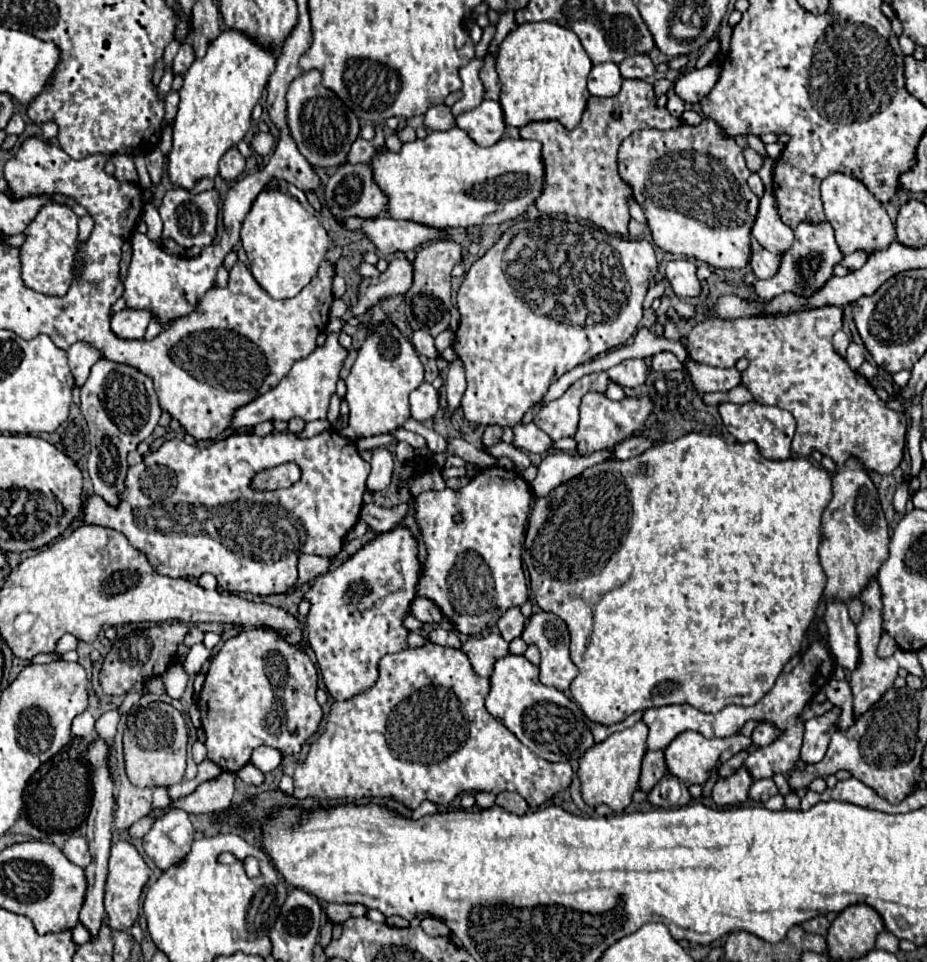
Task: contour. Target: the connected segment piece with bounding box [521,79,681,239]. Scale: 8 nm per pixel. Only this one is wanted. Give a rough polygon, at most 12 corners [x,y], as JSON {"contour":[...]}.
{"contour":[[651,83],[589,97],[583,121],[521,127],[543,143],[535,207],[627,239],[633,191],[617,149],[677,129]]}

